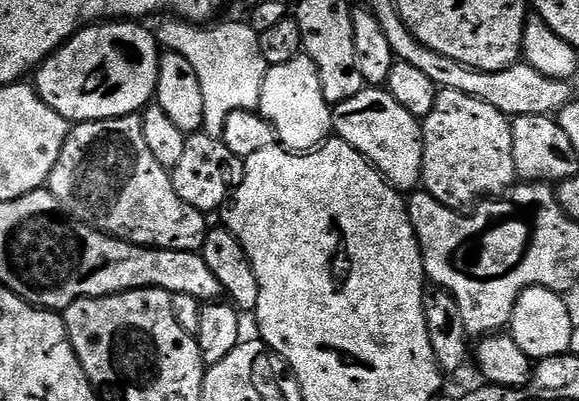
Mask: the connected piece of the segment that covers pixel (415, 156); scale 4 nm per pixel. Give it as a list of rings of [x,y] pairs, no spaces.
[[[364,86],[357,94],[353,94],[353,98],[345,98],[345,102],[334,105],[331,109],[331,131],[338,139],[344,140],[349,146],[353,146],[353,150],[357,150],[357,154],[364,156],[368,164],[373,165],[396,192],[410,194],[420,187],[423,178],[423,125],[420,117],[409,114],[409,110],[405,110],[405,106],[401,106],[401,102],[397,102],[397,98],[393,98],[393,94],[389,94],[386,87]]]

